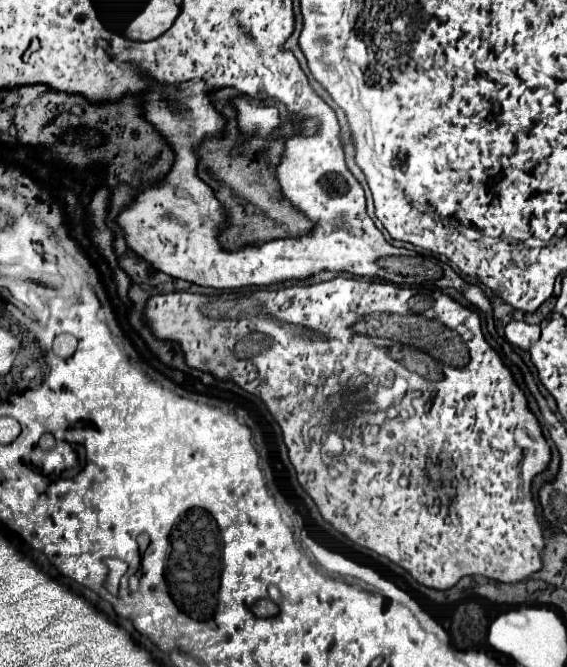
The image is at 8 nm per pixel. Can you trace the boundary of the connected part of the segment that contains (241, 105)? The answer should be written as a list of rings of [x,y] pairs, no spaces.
[[[239,97],[233,99],[233,105],[239,111],[239,127],[247,133],[251,133],[253,129],[259,129],[263,135],[267,135],[279,127],[279,113],[275,107],[251,105]]]

